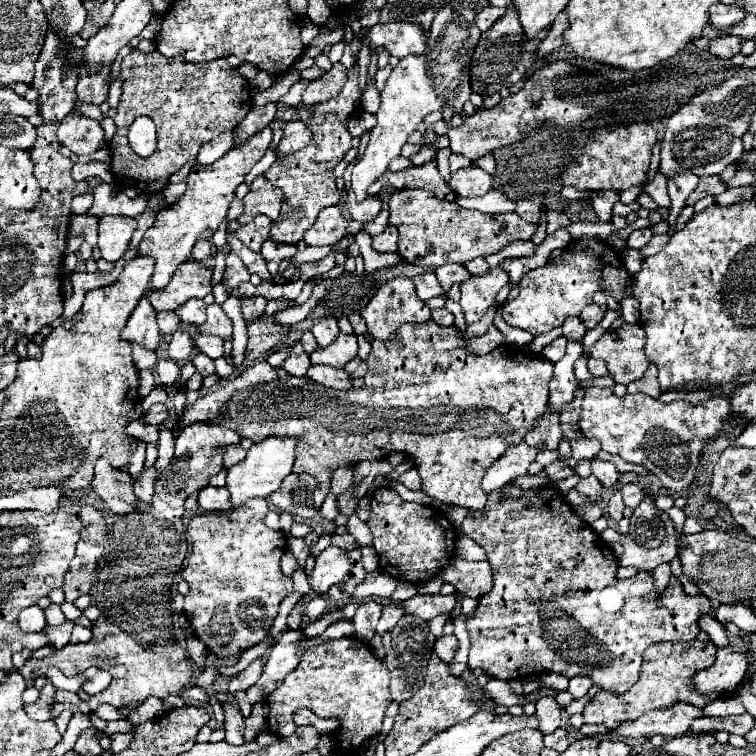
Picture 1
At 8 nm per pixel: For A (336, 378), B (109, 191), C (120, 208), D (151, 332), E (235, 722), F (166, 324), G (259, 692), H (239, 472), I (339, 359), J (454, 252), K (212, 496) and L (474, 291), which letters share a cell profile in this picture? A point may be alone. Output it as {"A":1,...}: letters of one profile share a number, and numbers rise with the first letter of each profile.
{"A":1,"B":2,"C":2,"D":3,"E":4,"F":5,"G":6,"H":7,"I":8,"J":9,"K":10,"L":11}

